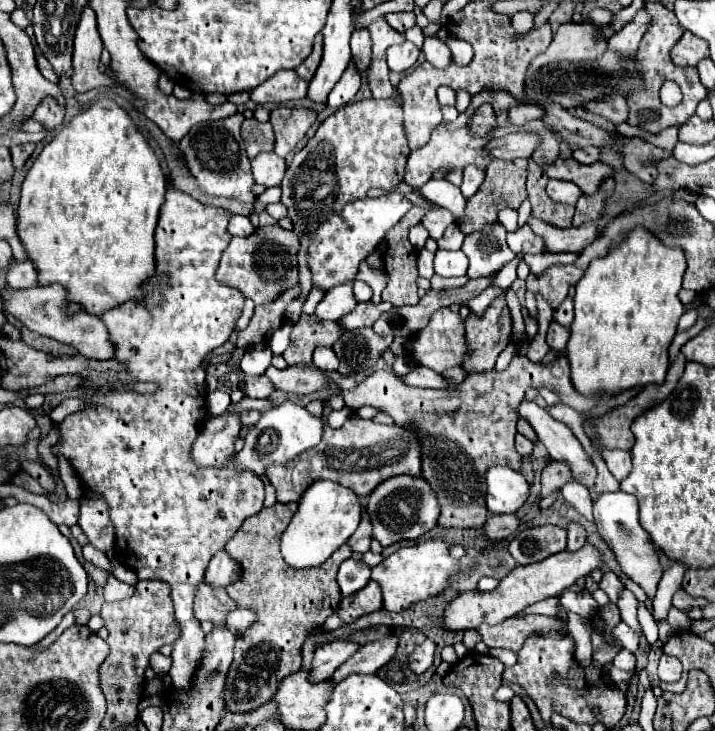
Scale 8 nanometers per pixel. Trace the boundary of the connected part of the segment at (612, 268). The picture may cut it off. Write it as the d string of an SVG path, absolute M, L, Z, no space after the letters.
M636 225L624 241L614 243L604 257L592 259L584 277L576 285L574 295L574 323L568 339L568 359L574 387L584 393L620 393L648 383L664 383L668 369L668 347L676 335L678 319L684 315L678 291L686 271L686 257L682 249L666 247L654 233Z

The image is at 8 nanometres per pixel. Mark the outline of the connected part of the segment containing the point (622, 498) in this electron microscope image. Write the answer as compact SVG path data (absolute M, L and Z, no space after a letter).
M624 491L600 493L594 501L594 523L598 527L598 533L604 537L604 541L616 553L622 571L632 581L636 581L648 593L650 599L654 599L656 585L662 577L662 567L658 563L658 557L656 557L656 551L652 547L652 541L650 541L648 533L638 523L638 503L636 503L636 499L628 493L624 493Z

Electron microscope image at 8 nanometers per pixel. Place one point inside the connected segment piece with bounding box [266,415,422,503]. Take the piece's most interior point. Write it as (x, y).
(359, 455)

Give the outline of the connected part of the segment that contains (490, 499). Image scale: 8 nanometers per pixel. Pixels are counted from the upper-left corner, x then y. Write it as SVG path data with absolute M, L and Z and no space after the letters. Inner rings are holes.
M500 465L486 471L486 485L486 507L490 513L514 513L530 495L524 475Z

